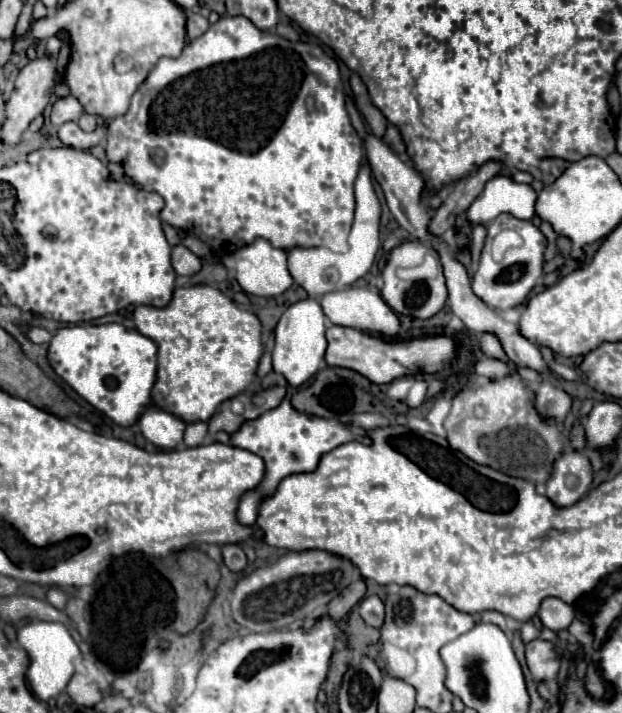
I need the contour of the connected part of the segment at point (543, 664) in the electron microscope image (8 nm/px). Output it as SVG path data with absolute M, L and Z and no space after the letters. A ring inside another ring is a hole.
M535 639L525 647L527 667L537 683L553 683L559 673L559 659L553 643Z

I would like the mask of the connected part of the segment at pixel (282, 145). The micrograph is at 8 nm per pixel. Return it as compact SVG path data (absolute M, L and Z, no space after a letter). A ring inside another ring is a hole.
M225 15L215 25L211 25L207 33L185 45L183 53L177 59L169 59L169 57L159 59L157 67L149 73L145 83L131 97L129 111L123 117L115 117L109 123L107 157L109 161L119 163L121 167L125 165L123 167L125 175L129 175L133 183L137 183L145 191L155 191L163 197L165 207L161 211L161 219L165 223L177 229L199 233L195 237L203 239L203 243L207 243L219 255L229 255L241 247L251 245L251 241L255 239L265 239L267 243L283 251L289 251L293 247L329 247L333 251L347 249L347 233L351 229L353 213L355 213L353 183L361 167L363 151L361 151L361 139L353 129L345 109L337 61L325 55L323 49L313 43L291 43L279 35L261 31L247 17ZM309 97L315 99L313 111L309 111L305 105Z

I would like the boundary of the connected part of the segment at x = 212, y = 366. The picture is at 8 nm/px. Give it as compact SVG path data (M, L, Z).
M209 285L179 287L175 289L169 305L163 309L137 305L133 311L133 323L135 323L135 329L141 335L149 337L153 343L157 343L157 349L161 351L161 355L157 355L157 361L159 361L157 367L161 367L161 377L157 373L155 385L151 389L151 403L161 411L167 411L183 419L185 423L193 423L197 419L209 421L209 417L215 413L219 403L241 393L255 377L261 351L263 351L261 323L257 315L235 307L235 303L215 287L209 287Z

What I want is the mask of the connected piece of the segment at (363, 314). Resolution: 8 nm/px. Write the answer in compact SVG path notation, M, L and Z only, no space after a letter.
M347 287L343 291L335 291L335 293L327 293L321 297L321 307L325 311L325 315L331 319L331 323L335 325L343 325L343 327L353 327L353 329L361 329L367 333L375 333L375 335L383 335L383 337L397 337L401 331L401 323L399 317L395 315L395 311L383 301L383 297L377 291L371 289L361 289L361 287Z

